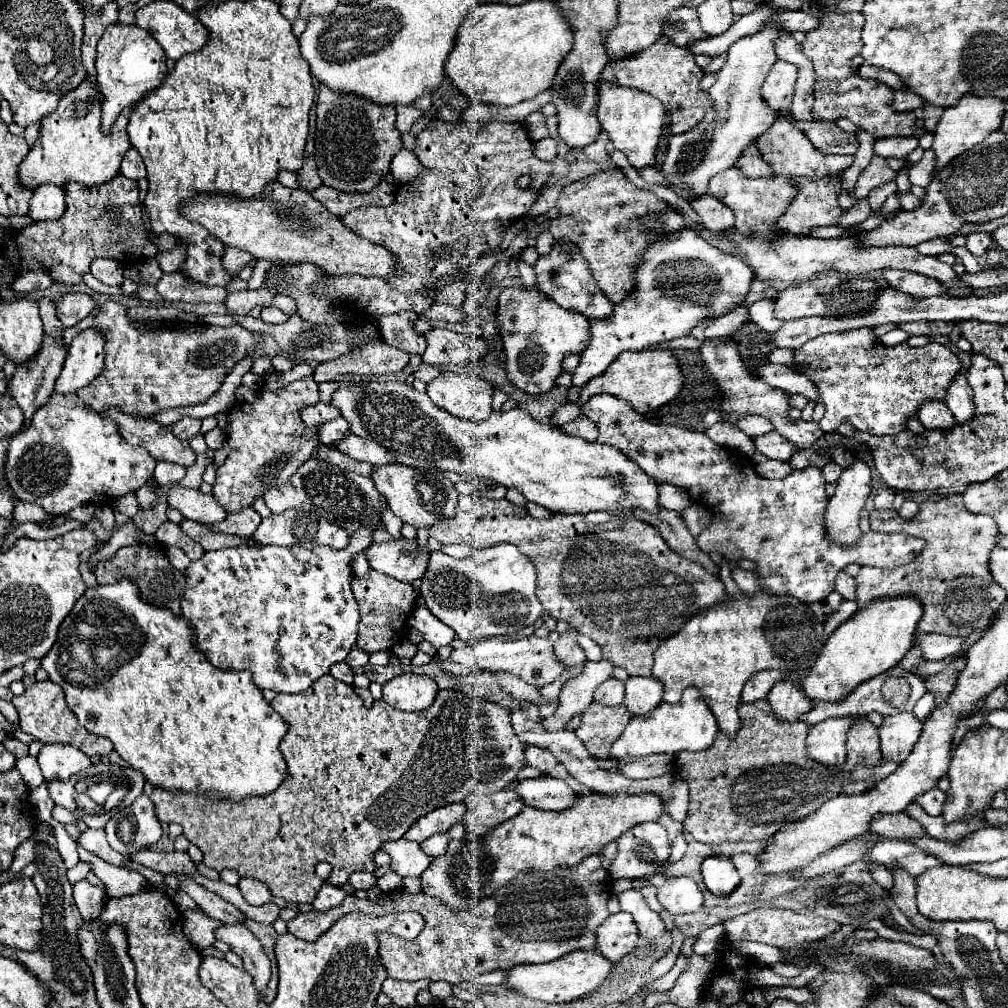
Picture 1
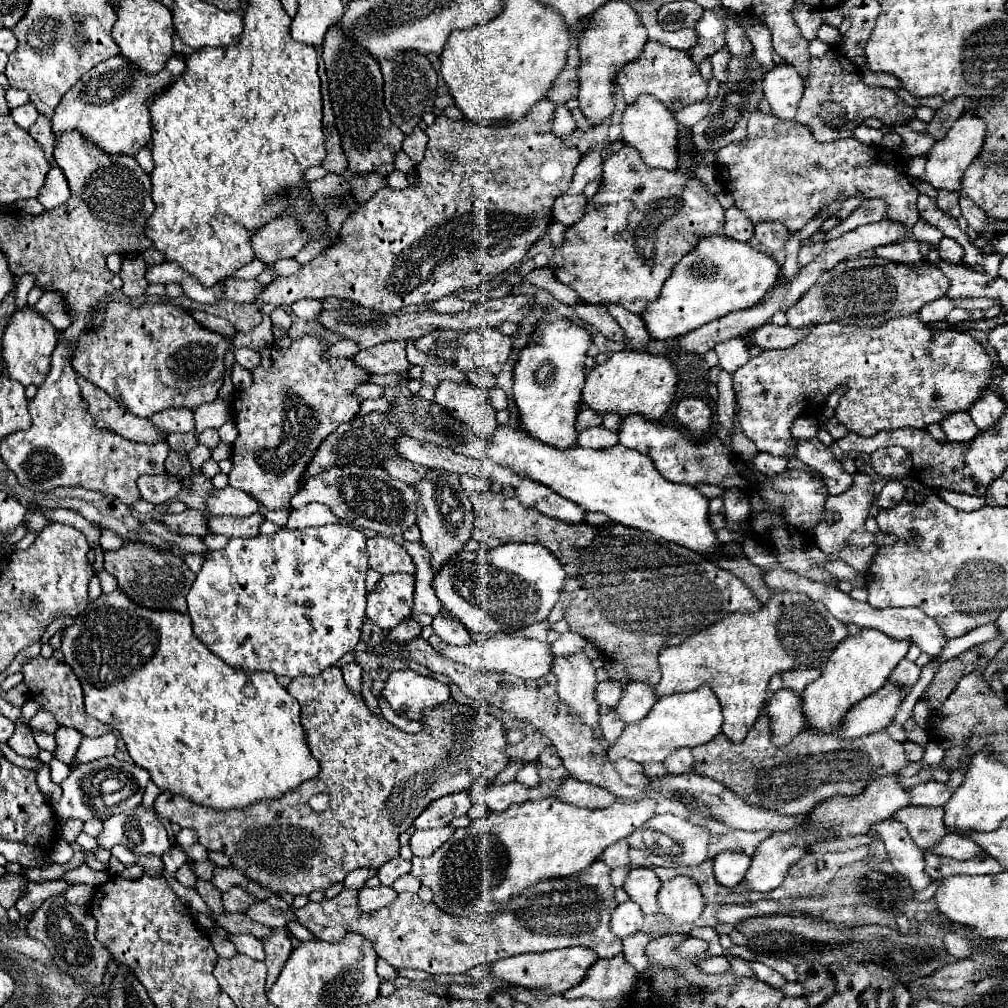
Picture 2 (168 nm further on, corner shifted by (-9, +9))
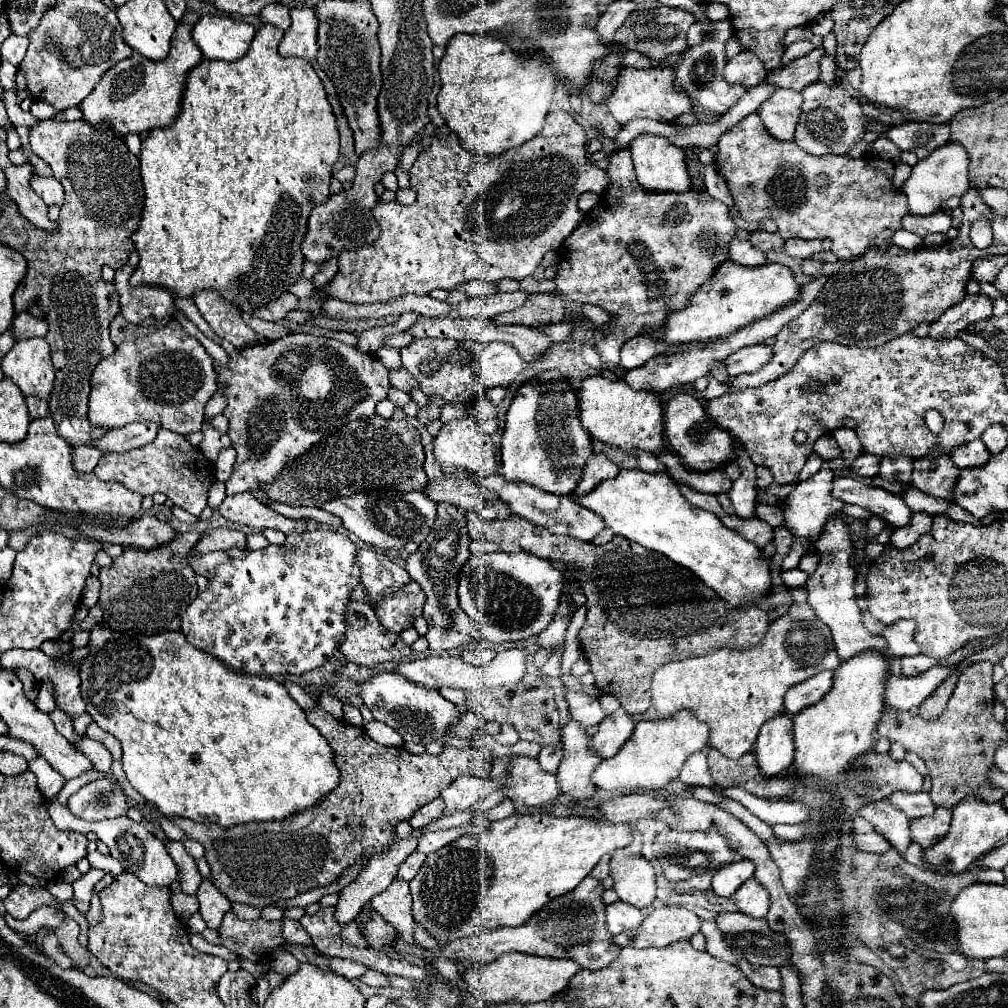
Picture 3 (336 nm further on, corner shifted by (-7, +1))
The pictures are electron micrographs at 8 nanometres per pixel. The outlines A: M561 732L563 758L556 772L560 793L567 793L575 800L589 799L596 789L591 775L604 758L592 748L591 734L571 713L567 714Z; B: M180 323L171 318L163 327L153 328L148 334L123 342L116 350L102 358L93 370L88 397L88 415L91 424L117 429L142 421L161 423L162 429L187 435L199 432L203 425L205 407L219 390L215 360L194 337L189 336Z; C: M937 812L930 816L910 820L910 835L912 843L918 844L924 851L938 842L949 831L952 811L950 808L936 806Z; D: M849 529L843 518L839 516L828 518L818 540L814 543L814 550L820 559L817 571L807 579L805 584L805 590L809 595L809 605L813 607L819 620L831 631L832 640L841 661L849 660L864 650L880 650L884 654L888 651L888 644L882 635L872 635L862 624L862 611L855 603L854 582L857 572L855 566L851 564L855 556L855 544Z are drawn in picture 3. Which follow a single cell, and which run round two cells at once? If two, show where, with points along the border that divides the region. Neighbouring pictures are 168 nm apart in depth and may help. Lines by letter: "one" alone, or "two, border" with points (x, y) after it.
A: one
B: one
C: one
D: one

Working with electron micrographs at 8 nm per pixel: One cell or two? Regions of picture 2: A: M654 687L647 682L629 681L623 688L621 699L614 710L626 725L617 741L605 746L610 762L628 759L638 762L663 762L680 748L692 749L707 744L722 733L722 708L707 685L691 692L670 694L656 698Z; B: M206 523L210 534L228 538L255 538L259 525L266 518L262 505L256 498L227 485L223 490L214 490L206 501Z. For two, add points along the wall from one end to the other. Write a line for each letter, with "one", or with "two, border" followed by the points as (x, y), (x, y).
A: two, border (658, 699), (639, 721), (626, 726)
B: two, border (261, 510), (245, 516), (207, 516)

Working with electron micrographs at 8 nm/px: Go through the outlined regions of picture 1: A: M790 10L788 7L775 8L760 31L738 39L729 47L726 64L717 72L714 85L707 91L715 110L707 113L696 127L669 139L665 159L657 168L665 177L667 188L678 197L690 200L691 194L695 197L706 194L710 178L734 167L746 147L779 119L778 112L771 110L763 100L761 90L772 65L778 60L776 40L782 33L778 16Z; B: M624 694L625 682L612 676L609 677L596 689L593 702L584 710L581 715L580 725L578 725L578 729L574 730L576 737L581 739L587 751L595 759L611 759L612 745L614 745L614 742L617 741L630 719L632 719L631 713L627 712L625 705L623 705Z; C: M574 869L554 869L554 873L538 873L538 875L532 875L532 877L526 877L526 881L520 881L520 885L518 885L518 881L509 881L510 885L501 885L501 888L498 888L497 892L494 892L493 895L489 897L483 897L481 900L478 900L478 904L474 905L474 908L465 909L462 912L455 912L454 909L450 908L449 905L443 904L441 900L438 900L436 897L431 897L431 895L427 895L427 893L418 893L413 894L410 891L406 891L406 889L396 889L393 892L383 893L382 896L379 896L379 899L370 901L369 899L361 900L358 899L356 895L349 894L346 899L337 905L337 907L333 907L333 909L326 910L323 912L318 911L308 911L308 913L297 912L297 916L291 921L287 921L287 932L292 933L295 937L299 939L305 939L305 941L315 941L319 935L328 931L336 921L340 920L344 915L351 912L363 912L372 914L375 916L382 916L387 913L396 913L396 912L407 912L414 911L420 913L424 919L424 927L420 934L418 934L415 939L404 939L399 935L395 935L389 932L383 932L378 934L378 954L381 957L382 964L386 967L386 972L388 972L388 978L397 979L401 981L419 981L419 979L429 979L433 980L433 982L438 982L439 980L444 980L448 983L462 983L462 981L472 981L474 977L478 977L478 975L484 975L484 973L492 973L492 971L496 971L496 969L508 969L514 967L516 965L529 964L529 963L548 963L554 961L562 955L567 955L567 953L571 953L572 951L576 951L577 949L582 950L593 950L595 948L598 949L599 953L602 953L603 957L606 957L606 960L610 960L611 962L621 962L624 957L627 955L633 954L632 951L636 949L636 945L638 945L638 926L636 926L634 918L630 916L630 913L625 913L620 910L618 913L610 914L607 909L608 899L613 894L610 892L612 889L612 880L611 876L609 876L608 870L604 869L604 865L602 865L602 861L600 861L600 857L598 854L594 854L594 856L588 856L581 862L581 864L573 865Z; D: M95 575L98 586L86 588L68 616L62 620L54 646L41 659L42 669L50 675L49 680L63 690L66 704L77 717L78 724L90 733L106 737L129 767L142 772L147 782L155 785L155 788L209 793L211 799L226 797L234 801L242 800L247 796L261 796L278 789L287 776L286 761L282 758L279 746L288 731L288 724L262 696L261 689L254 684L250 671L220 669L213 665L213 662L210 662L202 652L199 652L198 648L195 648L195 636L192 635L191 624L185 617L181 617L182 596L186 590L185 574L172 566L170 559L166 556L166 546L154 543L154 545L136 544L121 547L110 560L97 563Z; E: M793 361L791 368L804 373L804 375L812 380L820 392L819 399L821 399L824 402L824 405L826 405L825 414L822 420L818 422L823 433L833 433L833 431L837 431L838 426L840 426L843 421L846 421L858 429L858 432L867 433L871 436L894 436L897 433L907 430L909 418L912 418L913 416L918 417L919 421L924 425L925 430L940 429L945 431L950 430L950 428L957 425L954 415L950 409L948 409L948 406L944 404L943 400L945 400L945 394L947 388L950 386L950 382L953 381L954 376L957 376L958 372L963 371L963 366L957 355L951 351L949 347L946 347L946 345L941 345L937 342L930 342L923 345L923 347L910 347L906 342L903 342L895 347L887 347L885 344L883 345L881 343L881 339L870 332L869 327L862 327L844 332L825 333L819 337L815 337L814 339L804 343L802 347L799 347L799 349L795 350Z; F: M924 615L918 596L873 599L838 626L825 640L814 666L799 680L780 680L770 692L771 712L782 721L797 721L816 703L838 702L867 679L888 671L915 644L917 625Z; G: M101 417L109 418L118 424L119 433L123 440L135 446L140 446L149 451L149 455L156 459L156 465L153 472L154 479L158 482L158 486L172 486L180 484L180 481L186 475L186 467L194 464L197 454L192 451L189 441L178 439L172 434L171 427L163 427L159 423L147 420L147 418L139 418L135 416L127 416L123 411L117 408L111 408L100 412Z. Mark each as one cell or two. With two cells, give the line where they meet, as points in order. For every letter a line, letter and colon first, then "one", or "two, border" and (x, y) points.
A: one
B: two, border (593, 702), (597, 701), (607, 705), (622, 705)
C: two, border (611, 914), (595, 930), (597, 947)
D: two, border (99, 584), (129, 577), (137, 585), (139, 595), (144, 600), (167, 608), (180, 616)
E: two, border (942, 401), (928, 399), (917, 410), (917, 415)
F: two, border (801, 679), (802, 691), (815, 703)
G: two, border (157, 462), (159, 460), (168, 460), (186, 466)

